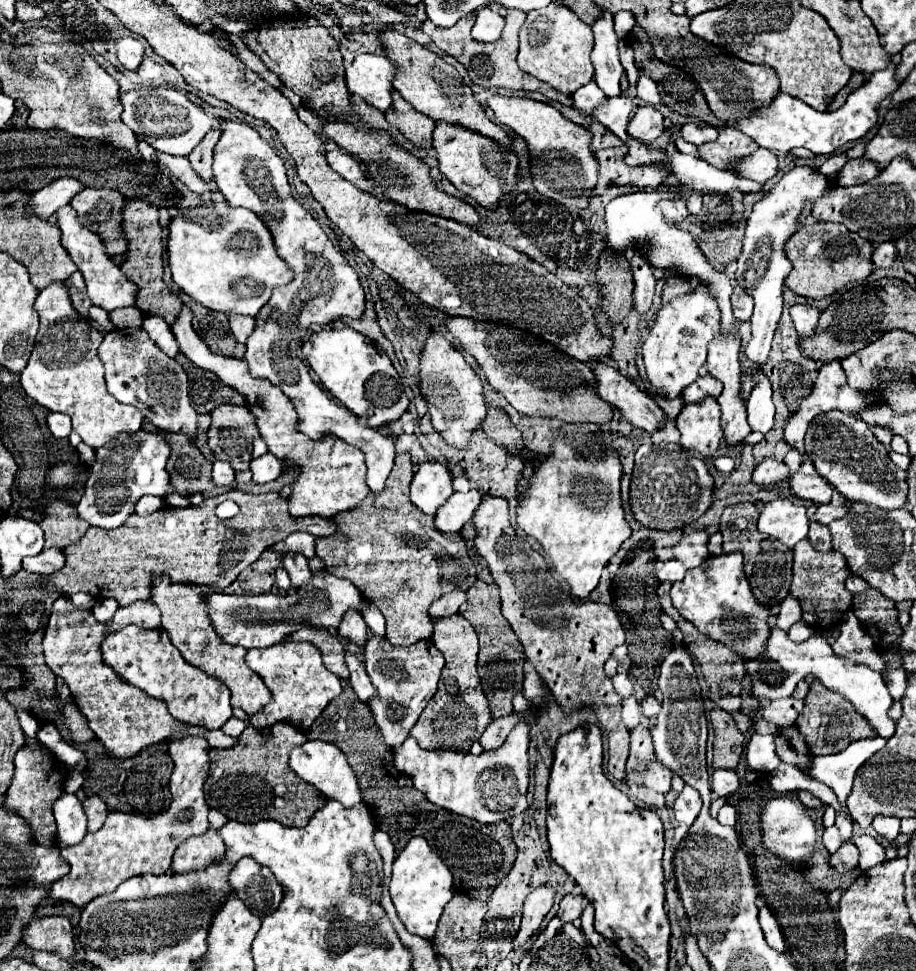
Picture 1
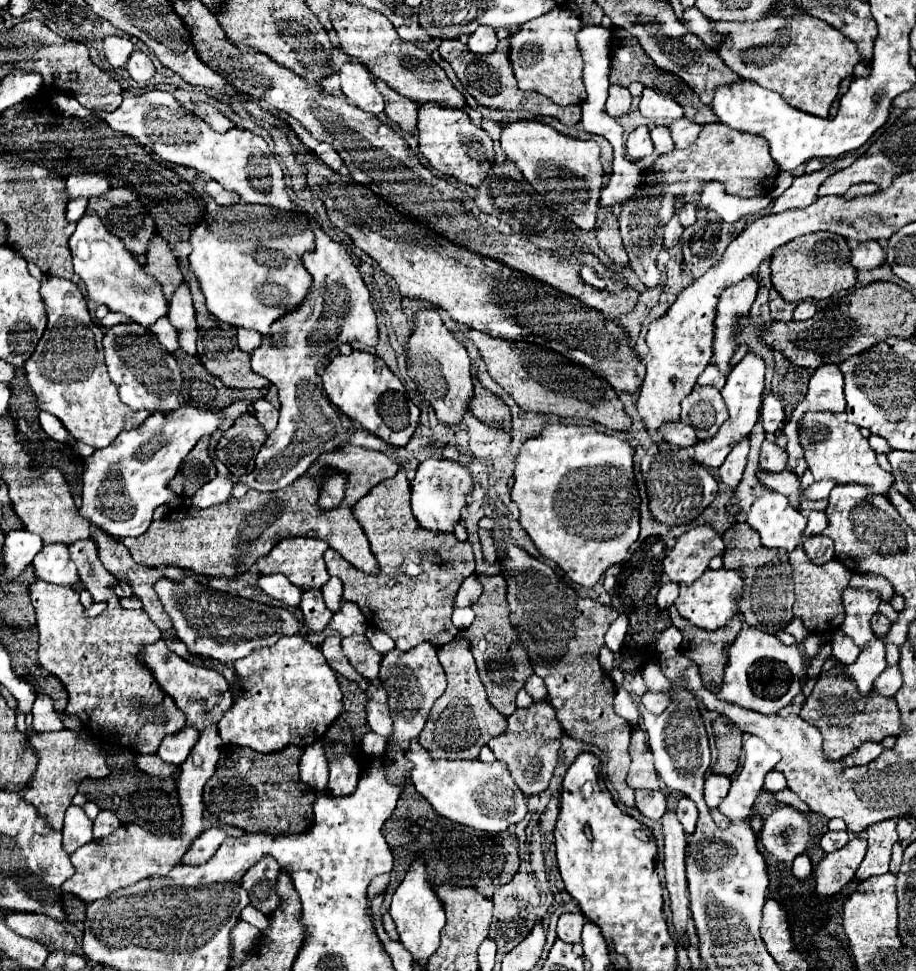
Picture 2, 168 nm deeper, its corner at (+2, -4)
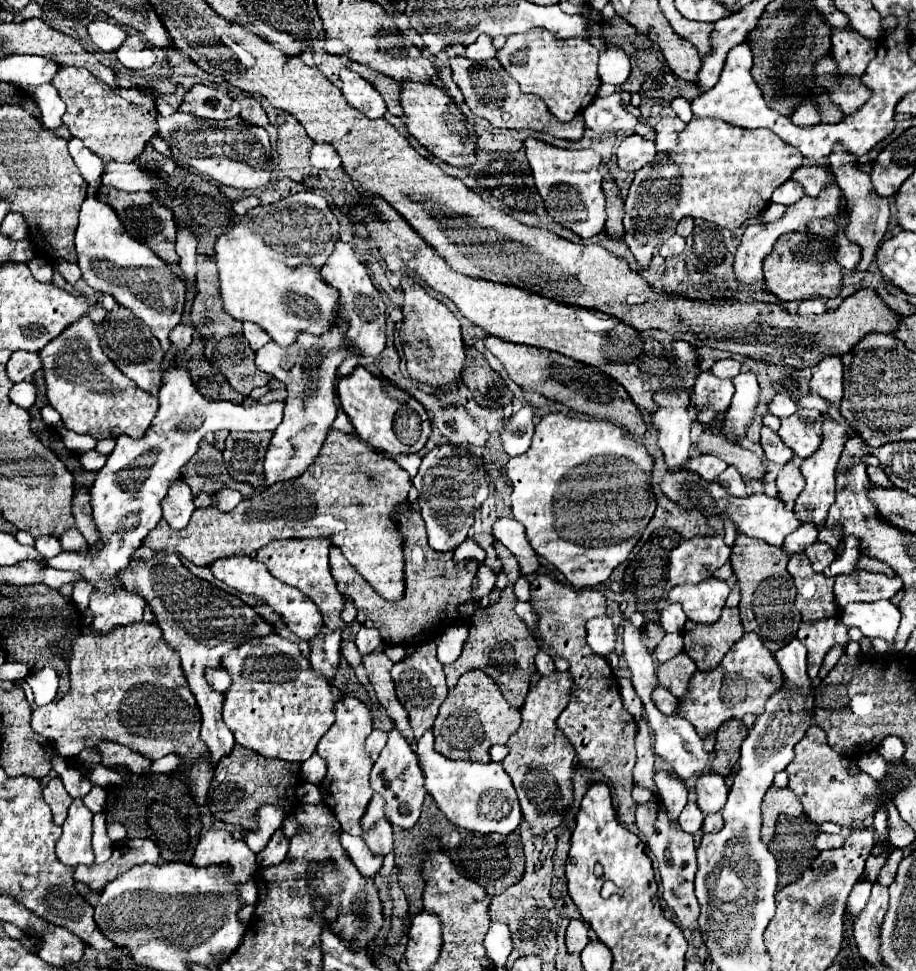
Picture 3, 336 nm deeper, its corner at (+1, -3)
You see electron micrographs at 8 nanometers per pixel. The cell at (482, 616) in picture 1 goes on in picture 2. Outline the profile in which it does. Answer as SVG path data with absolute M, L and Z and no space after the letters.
M481 575L479 581L483 583L483 595L479 601L471 607L475 611L475 621L469 625L469 629L461 631L461 637L469 641L471 653L475 657L481 681L489 693L489 701L499 713L511 715L517 711L515 697L519 689L527 683L527 677L533 675L529 657L525 649L519 649L519 635L515 633L515 627L509 621L509 609L507 609L507 593L505 593L505 579L503 575Z

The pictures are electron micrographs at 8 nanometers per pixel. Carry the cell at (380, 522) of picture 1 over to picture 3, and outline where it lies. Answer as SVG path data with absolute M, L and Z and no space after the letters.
M406 500L402 502L398 508L396 508L396 514L392 516L396 528L400 530L400 534L404 536L404 598L400 600L386 600L386 598L380 598L380 594L352 568L352 564L344 558L344 554L340 552L340 548L332 546L330 548L330 572L332 572L332 578L336 580L336 586L338 586L338 592L342 596L348 596L352 598L356 610L358 610L358 616L356 620L362 624L362 626L368 626L368 628L376 628L382 636L382 640L386 644L400 644L400 646L412 646L412 644L420 644L424 642L426 638L436 638L444 628L452 626L452 624L460 624L464 622L464 616L460 614L462 612L462 606L466 602L472 600L472 578L478 570L478 560L470 558L470 560L462 560L462 562L456 562L454 560L454 554L452 552L434 552L428 542L426 542L426 530L424 530L424 522L422 522L422 516L418 512L418 504L412 502L412 500Z

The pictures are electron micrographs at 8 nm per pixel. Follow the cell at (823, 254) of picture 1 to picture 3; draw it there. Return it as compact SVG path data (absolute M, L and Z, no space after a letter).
M788 232L776 240L776 248L764 260L764 280L780 300L804 300L814 296L836 298L842 290L842 266L836 264L836 244L810 232Z

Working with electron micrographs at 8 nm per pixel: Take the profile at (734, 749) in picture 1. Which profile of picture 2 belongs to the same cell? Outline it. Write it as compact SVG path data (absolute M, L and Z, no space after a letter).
M723 715L713 721L713 733L715 733L717 751L719 751L717 763L713 765L713 773L717 773L717 775L733 775L737 765L739 765L743 733L735 723L731 723Z

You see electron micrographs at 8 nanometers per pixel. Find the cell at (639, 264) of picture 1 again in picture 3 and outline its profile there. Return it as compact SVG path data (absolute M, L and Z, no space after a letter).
M692 118L674 150L658 152L652 164L636 172L624 200L624 240L638 266L646 268L684 216L710 220L722 228L736 230L748 218L758 216L770 202L772 192L802 164L804 158L792 152L768 128L748 130L724 120Z

